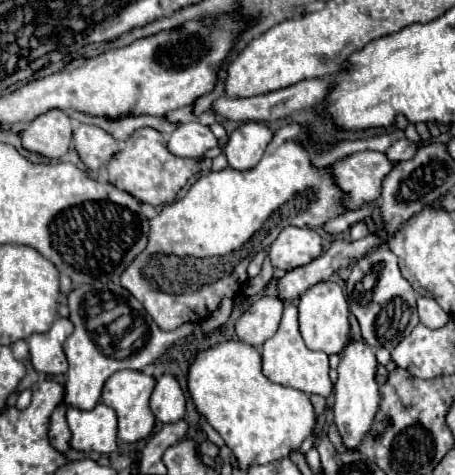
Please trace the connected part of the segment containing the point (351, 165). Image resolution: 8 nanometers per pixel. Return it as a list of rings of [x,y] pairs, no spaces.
[[[358,151],[332,163],[330,175],[342,189],[342,205],[346,211],[354,211],[378,201],[382,179],[390,173],[394,163],[378,151]]]

